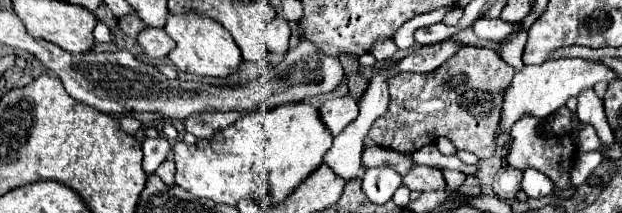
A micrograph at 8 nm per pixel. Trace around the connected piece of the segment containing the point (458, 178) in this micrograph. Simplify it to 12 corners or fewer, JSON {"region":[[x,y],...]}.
{"region":[[440,169],[448,189],[460,187],[466,179],[464,173]]}

